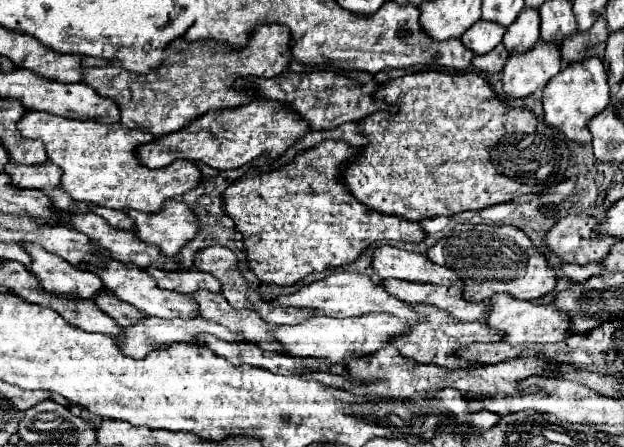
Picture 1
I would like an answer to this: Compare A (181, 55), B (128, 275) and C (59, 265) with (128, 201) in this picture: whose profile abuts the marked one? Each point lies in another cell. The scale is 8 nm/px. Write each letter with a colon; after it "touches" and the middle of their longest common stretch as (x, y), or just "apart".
A: touches (137, 128)
B: apart
C: apart

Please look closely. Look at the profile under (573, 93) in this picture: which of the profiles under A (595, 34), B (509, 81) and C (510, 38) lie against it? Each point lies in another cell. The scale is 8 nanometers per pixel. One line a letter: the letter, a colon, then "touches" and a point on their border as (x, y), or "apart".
A: touches (584, 58)
B: touches (553, 76)
C: apart

